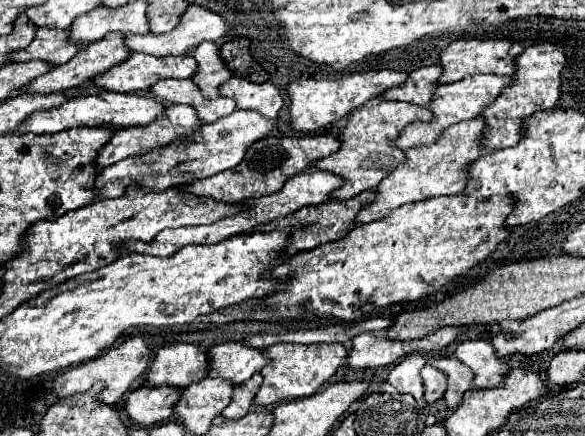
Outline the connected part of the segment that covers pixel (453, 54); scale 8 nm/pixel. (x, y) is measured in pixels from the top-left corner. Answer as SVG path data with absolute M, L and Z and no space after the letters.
M462 39L450 43L440 55L444 67L440 83L454 83L476 73L514 75L516 57L510 57L512 45L512 39Z

